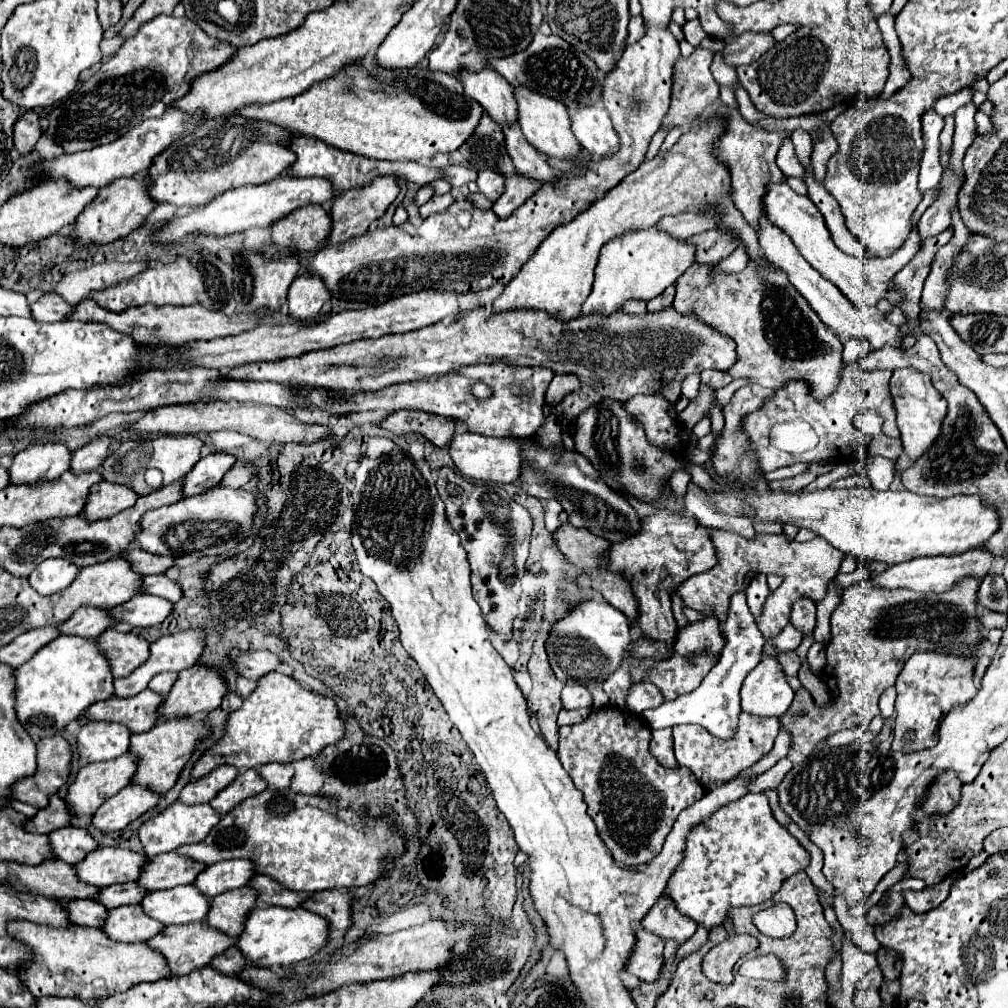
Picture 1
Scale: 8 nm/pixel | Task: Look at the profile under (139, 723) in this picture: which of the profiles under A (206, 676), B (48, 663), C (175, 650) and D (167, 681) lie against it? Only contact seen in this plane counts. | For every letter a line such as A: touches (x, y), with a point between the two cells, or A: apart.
A: touches (159, 707)
B: touches (97, 702)
C: touches (130, 696)
D: touches (155, 691)

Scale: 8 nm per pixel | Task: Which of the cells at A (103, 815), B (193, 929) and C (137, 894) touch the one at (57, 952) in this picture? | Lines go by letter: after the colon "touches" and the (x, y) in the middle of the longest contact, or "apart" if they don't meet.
A: apart
B: touches (162, 955)
C: apart

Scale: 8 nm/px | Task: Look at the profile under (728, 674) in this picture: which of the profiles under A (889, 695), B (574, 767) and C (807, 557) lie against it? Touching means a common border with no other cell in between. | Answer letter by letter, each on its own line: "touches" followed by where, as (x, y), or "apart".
A: apart
B: touches (645, 722)
C: touches (729, 605)

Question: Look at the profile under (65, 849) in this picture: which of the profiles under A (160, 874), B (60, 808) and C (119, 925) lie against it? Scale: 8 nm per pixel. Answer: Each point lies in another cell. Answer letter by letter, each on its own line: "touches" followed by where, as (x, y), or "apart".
A: apart
B: touches (59, 828)
C: apart

